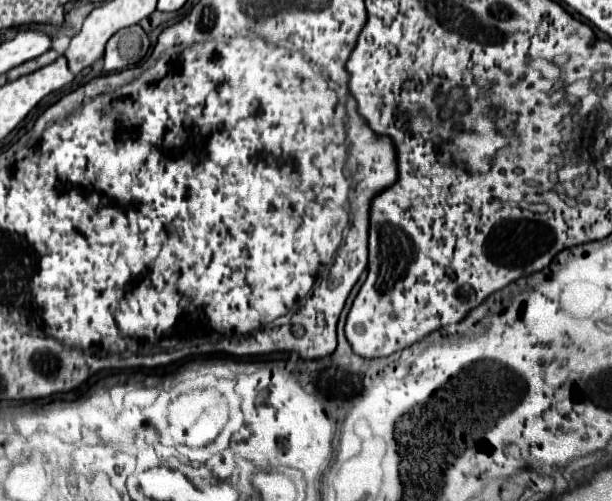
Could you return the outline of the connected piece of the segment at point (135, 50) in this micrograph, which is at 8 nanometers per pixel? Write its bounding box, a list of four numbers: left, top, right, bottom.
[105,25,149,73]

